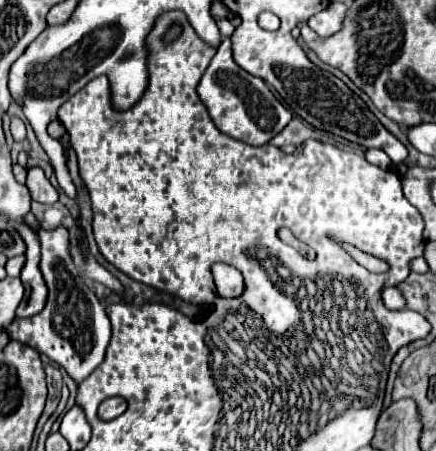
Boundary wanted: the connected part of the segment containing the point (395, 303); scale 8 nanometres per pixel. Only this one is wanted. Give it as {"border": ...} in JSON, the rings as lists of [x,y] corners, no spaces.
{"border":[[[385,288],[385,290],[383,290],[383,302],[385,302],[385,306],[391,308],[391,310],[401,310],[401,308],[405,308],[405,298],[403,298],[403,294],[401,294],[399,288]]]}

